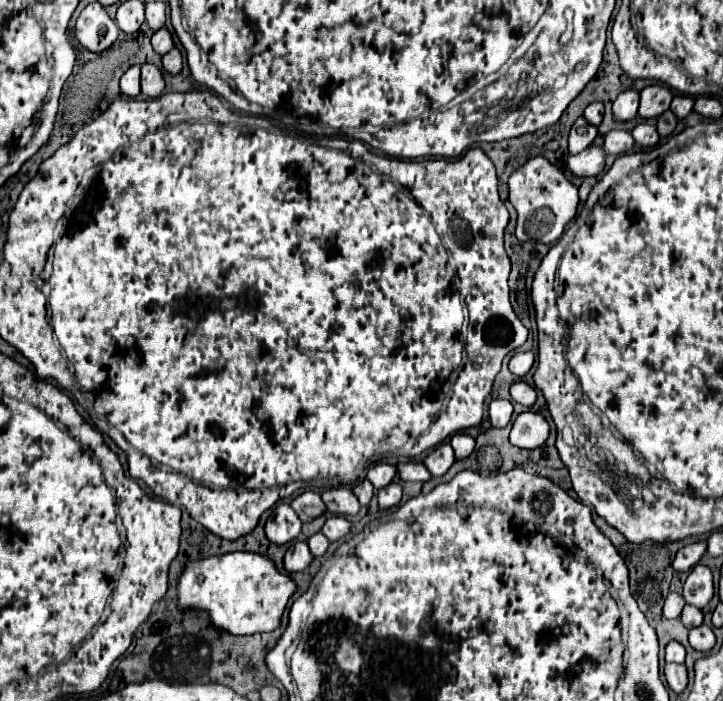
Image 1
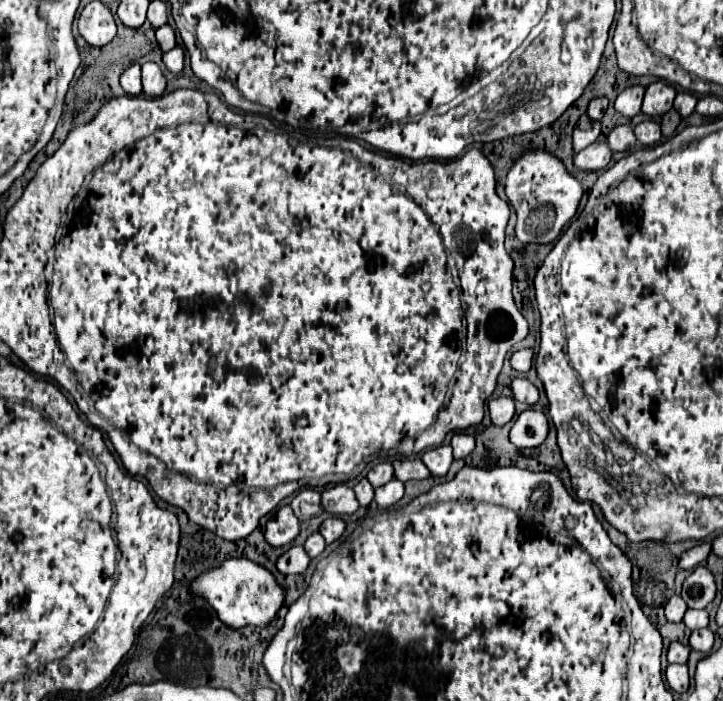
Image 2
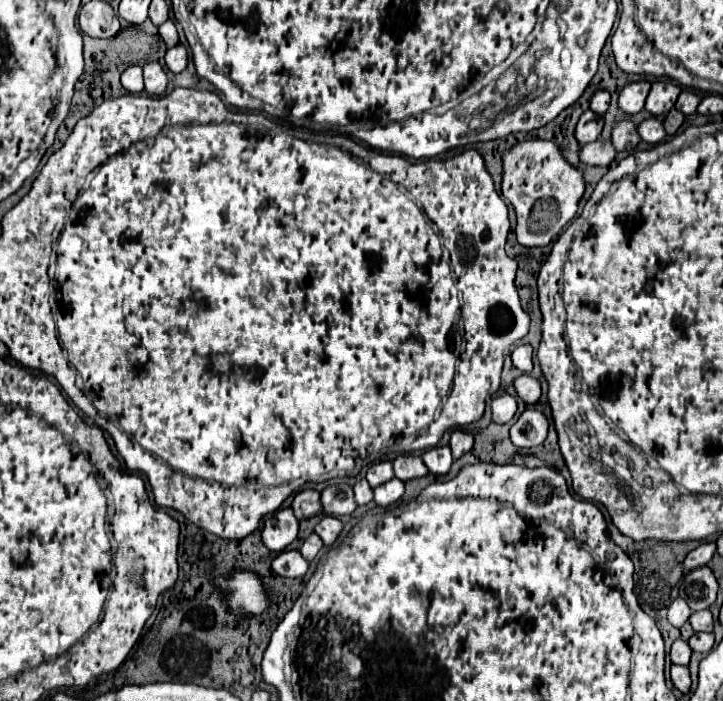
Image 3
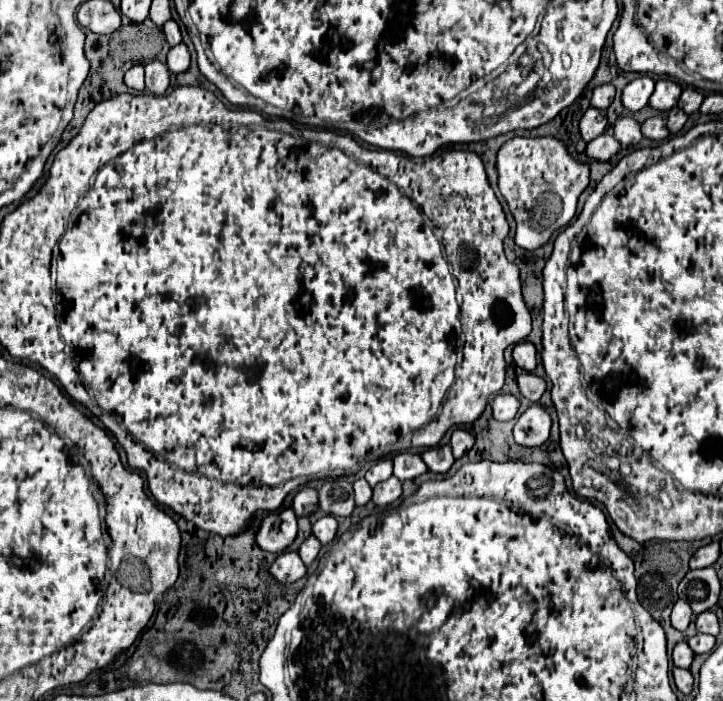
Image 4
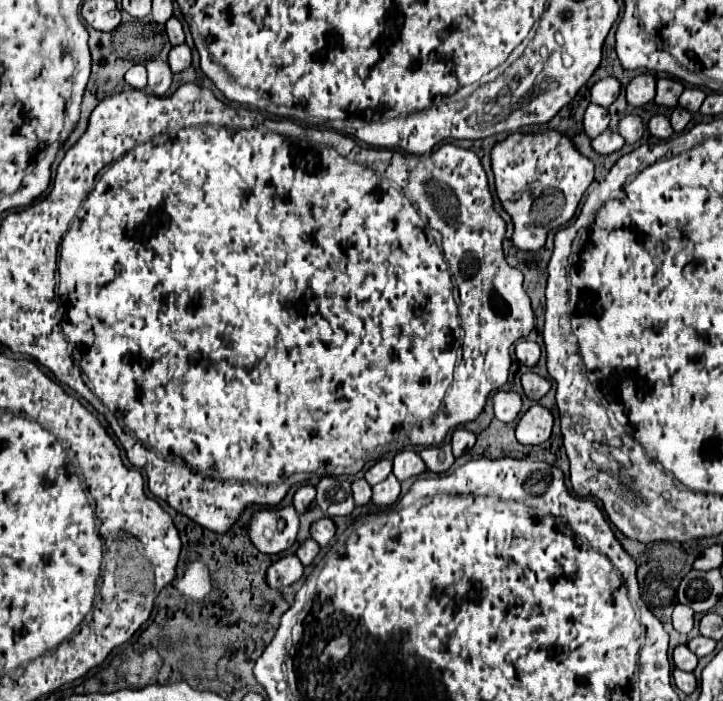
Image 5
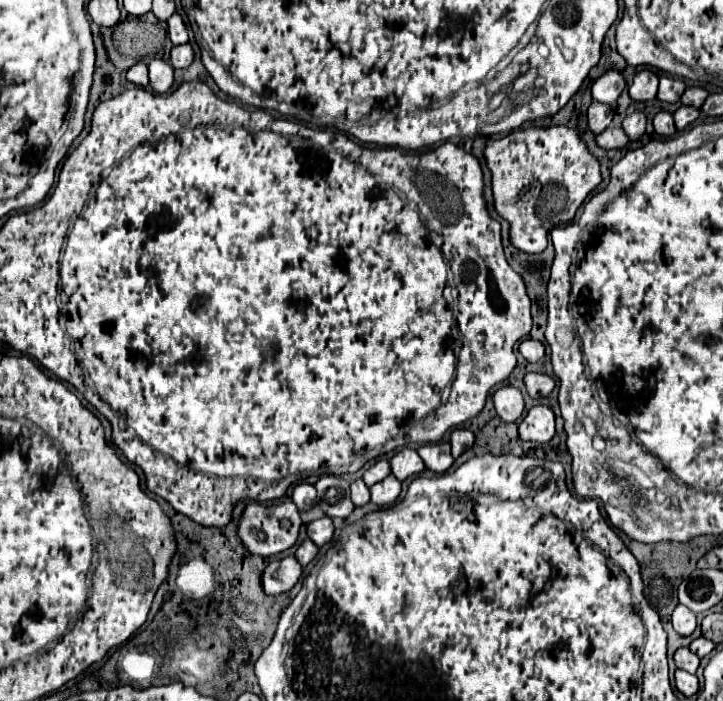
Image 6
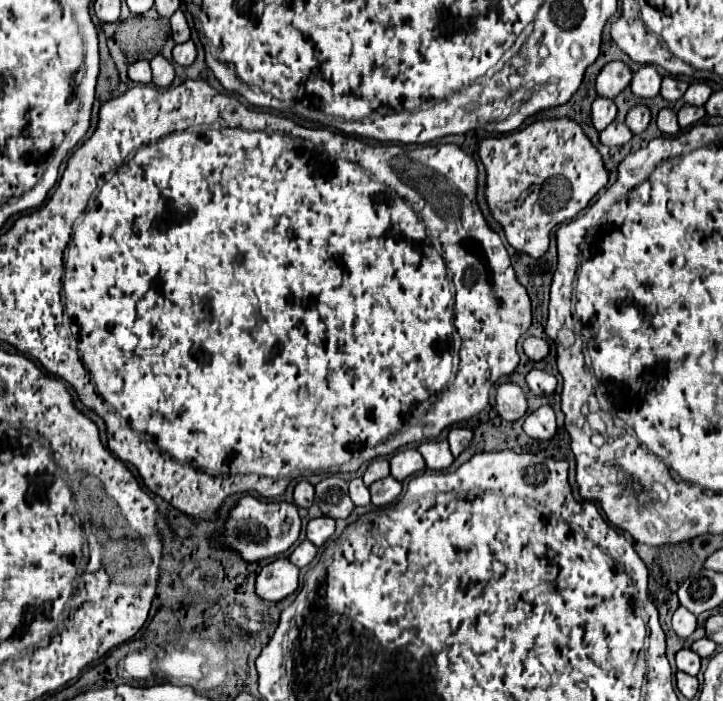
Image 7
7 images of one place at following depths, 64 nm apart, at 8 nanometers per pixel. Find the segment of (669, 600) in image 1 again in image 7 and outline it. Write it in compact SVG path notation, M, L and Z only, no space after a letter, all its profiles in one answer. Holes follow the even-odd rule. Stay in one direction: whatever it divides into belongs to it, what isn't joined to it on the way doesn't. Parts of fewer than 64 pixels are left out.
M678 606L672 618L672 628L680 638L688 638L696 630L696 616L688 612L684 606Z

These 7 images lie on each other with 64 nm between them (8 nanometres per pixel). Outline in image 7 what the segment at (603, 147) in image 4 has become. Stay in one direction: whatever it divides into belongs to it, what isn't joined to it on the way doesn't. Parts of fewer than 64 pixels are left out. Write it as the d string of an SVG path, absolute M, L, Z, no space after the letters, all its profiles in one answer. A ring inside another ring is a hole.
M612 122L608 128L600 132L600 142L604 146L624 146L632 138L632 132L626 128L626 124Z

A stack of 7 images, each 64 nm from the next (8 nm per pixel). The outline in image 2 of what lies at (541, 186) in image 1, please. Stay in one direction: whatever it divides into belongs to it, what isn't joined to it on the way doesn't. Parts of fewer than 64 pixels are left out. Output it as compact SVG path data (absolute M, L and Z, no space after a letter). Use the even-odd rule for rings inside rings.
M534 150L526 152L510 168L506 176L506 196L518 214L516 222L518 240L524 244L528 242L548 244L554 242L562 234L562 228L574 218L582 198L582 184L566 172L564 164L558 158L544 150Z

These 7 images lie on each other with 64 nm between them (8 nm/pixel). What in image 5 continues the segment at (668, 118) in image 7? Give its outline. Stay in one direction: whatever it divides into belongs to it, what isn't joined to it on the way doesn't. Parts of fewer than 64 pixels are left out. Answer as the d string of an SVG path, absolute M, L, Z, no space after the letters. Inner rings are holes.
M662 114L650 118L650 122L648 122L648 132L650 132L652 136L660 138L660 140L666 140L666 138L670 138L670 136L674 134L674 130L672 130L672 126L670 126L670 120L668 120L666 116L662 116Z

